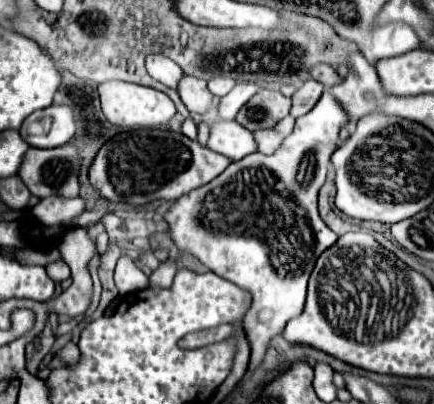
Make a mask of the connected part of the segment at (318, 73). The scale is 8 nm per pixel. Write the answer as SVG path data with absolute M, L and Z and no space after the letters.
M327 63L315 65L315 67L311 69L311 75L313 75L313 79L317 79L319 83L323 83L325 87L333 87L333 85L337 85L337 81L341 81L341 77L339 77L339 75L333 71L333 67L327 65Z

